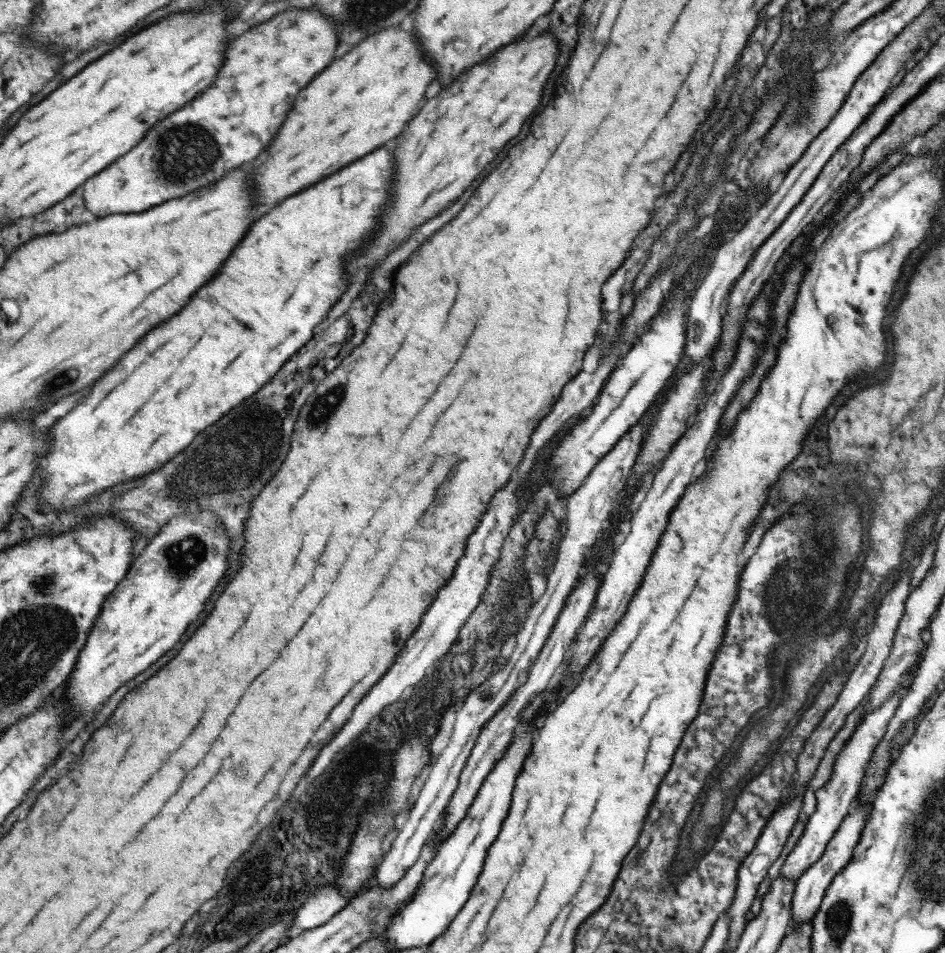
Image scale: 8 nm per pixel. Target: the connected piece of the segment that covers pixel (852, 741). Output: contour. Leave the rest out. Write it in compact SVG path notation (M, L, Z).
M921 655L917 657L915 663L910 666L908 673L901 677L899 684L894 688L894 691L888 696L888 699L883 701L874 711L863 715L860 723L854 728L851 736L844 742L840 751L836 754L833 761L831 774L828 780L818 790L814 792L815 809L813 813L808 816L803 832L793 846L791 852L786 856L779 872L779 877L783 880L791 880L793 884L799 880L801 873L809 868L813 862L817 862L823 856L825 850L825 843L829 842L829 838L835 834L837 826L841 824L841 820L847 814L847 811L853 806L854 798L858 794L861 779L864 775L865 767L869 760L871 760L875 746L884 736L887 723L893 716L893 713L898 708L901 699L908 692L911 686L914 672L917 670L918 663L922 660Z

